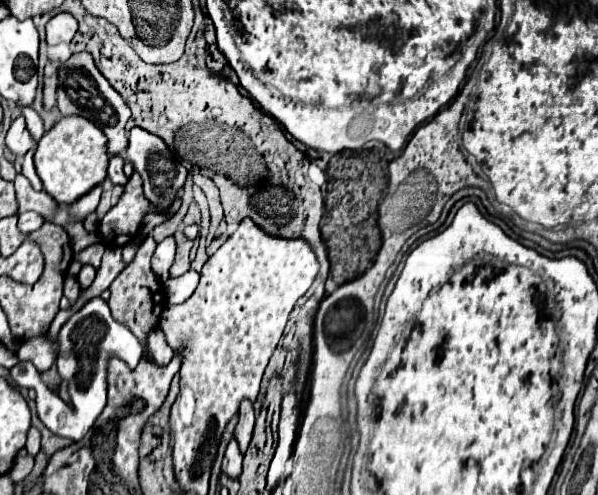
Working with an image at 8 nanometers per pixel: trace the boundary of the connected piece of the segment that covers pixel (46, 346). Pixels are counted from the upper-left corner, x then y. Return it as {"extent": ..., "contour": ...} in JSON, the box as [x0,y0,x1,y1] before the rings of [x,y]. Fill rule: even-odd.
{"extent":[16,337,58,371],"contour":[[[36,337],[32,341],[22,343],[16,355],[20,361],[32,361],[38,371],[46,371],[56,359],[56,347],[58,343],[52,343],[46,337]]]}

